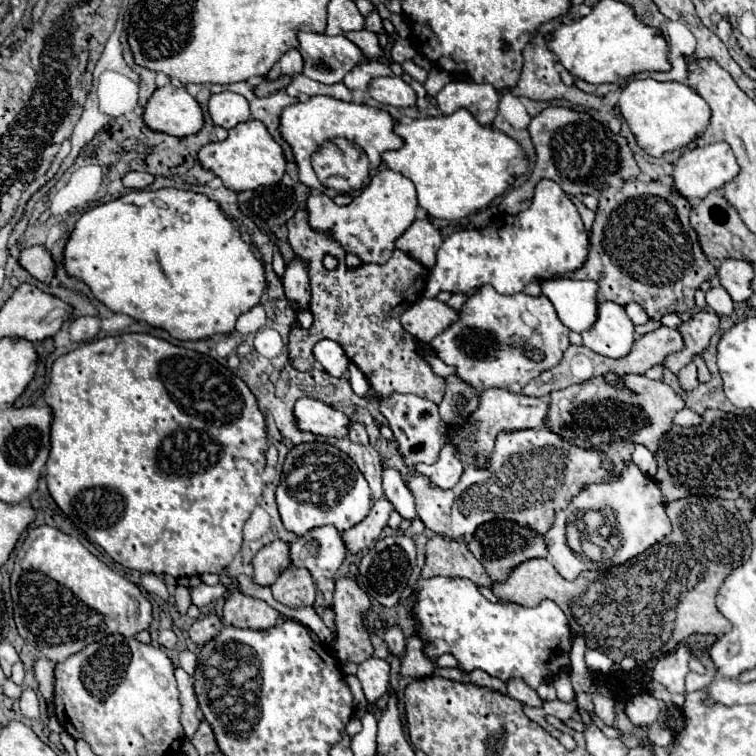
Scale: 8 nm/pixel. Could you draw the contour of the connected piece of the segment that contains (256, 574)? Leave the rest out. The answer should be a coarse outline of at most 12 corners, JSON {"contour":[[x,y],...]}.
{"contour":[[275,540],[255,554],[251,580],[271,586],[289,568],[289,544]]}

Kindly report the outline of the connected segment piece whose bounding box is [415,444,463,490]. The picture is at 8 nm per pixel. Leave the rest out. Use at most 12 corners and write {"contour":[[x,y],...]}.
{"contour":[[445,444],[435,464],[415,470],[435,488],[453,488],[463,474],[455,448]]}

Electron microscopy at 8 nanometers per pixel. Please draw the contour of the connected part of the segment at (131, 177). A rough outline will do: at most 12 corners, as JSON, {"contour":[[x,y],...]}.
{"contour":[[147,172],[123,176],[127,190],[145,190],[155,176]]}

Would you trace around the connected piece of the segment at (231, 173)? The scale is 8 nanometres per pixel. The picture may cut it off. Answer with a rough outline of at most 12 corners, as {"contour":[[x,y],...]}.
{"contour":[[259,120],[241,122],[199,164],[233,192],[277,184],[281,146]]}

